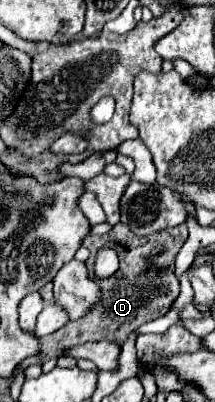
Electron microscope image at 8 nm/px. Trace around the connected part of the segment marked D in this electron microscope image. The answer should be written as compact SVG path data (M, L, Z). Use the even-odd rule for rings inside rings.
M119 222L111 228L109 234L87 236L83 240L83 246L91 252L91 256L85 262L87 270L89 272L93 270L93 256L99 248L105 248L105 246L113 248L119 254L119 260L121 260L119 270L105 280L97 280L97 284L101 288L101 300L95 306L91 306L91 310L85 316L81 316L75 322L67 322L55 334L47 334L47 336L37 338L39 340L39 354L25 358L17 366L17 370L23 372L27 366L45 364L49 358L63 356L69 348L83 344L83 342L111 340L111 342L123 346L123 342L129 338L129 334L135 332L141 324L163 316L179 296L179 280L173 272L175 272L175 256L177 256L179 248L183 246L185 240L187 240L185 224L179 224L175 228L151 234L147 238L137 238L125 224ZM159 246L163 248L163 252L153 256L151 252Z

